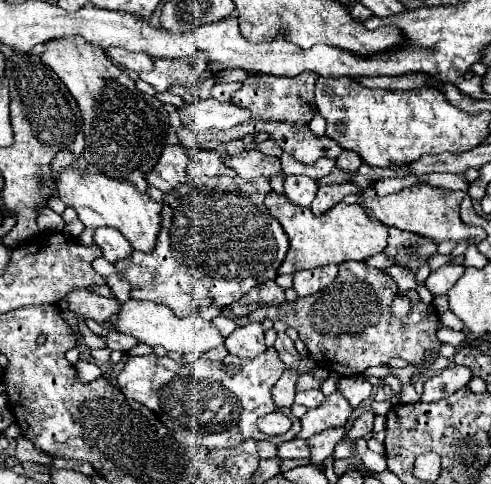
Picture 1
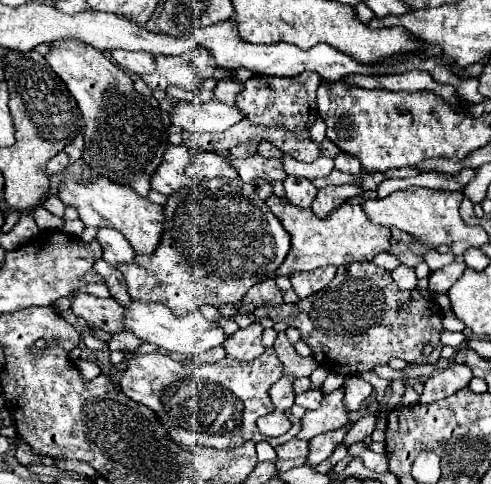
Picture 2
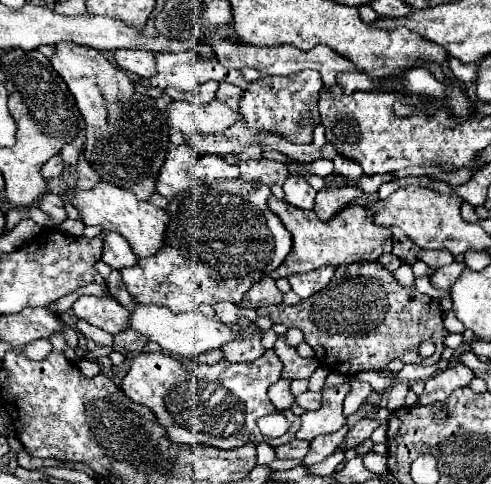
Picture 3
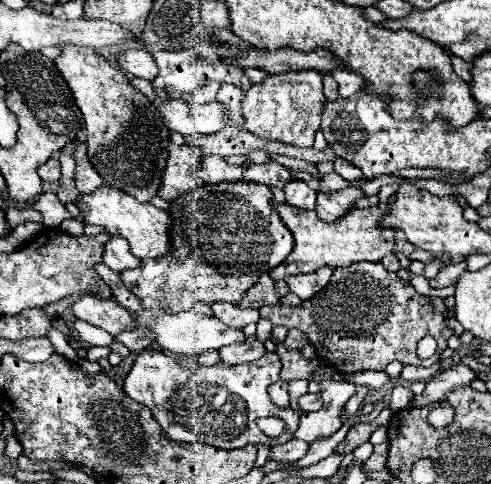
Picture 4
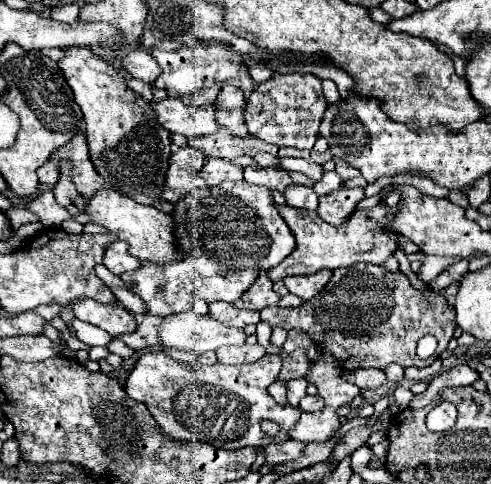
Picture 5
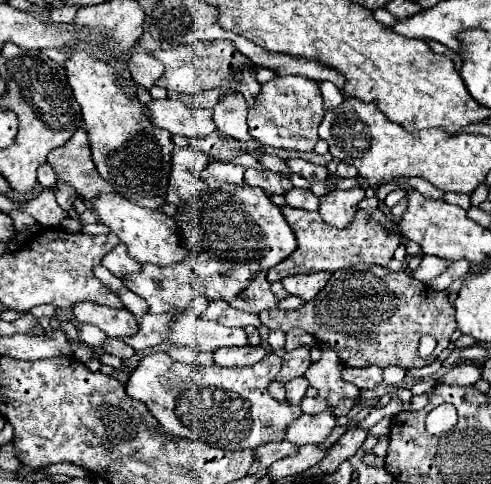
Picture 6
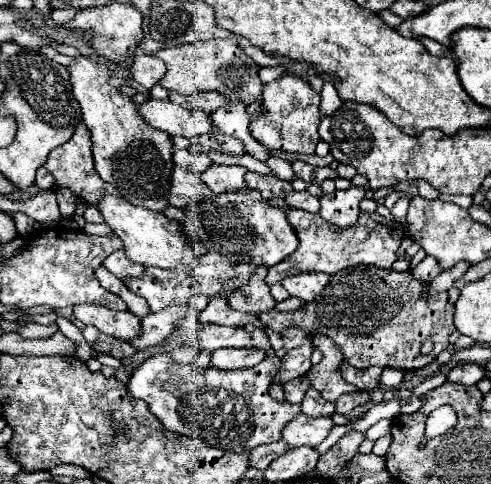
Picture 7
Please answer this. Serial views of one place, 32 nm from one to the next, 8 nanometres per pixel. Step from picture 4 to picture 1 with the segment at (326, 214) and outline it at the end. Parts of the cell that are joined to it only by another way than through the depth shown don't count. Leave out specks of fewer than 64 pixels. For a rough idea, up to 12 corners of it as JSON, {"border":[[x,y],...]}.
{"border":[[354,182],[326,184],[316,192],[310,210],[322,214],[360,188]]}

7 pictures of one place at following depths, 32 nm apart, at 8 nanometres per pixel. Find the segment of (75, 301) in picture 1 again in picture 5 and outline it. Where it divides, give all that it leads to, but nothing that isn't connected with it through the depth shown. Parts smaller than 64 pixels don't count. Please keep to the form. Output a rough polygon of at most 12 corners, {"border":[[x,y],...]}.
{"border":[[82,298],[78,320],[112,338],[136,330],[136,316],[120,304]]}

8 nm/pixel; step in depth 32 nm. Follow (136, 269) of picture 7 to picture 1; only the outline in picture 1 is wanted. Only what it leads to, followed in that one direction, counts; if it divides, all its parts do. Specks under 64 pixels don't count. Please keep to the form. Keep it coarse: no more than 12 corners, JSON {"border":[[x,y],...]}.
{"border":[[96,228],[94,242],[116,262],[132,252],[116,228]]}

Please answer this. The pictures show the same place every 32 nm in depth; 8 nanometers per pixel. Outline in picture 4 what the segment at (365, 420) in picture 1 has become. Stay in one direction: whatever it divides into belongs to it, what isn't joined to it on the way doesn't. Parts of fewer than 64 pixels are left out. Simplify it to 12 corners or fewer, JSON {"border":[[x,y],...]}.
{"border":[[358,422],[348,430],[338,454],[348,454],[364,444],[376,422]]}

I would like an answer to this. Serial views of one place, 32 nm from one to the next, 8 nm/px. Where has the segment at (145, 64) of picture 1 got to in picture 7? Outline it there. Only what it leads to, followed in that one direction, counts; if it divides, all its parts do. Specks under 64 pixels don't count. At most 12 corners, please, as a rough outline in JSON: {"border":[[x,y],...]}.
{"border":[[136,52],[130,66],[132,78],[152,88],[166,66],[154,54]]}

